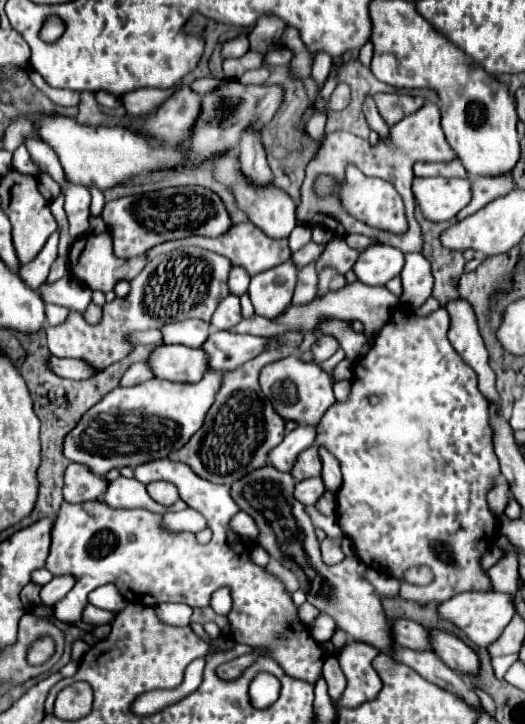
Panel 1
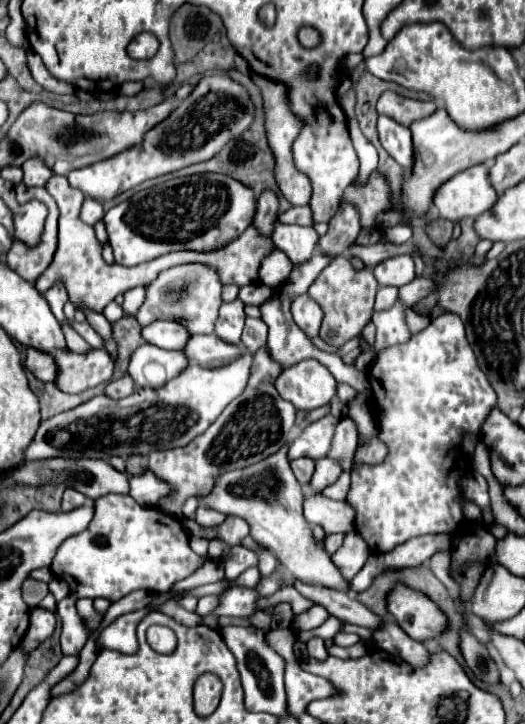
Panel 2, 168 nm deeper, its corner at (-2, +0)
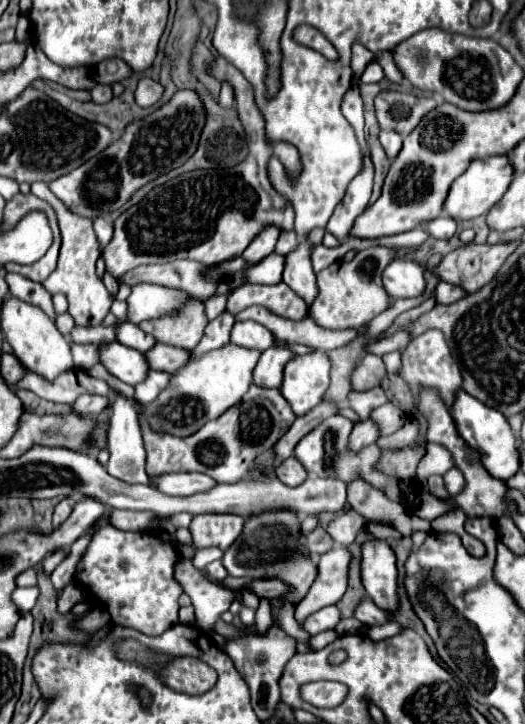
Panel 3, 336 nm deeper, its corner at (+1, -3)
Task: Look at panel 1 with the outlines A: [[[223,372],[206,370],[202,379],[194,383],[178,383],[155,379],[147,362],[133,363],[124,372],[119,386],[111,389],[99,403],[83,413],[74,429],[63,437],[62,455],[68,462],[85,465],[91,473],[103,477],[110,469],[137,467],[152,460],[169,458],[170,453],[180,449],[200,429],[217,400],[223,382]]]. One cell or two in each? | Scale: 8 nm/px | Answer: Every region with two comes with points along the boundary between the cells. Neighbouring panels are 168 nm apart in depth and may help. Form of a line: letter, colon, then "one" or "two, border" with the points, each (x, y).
A: two, border (153, 378), (133, 386), (119, 386)

